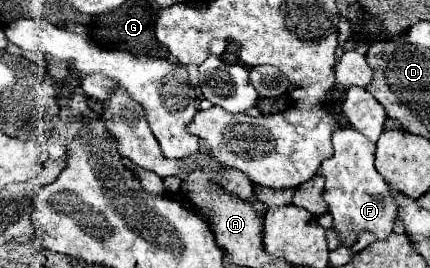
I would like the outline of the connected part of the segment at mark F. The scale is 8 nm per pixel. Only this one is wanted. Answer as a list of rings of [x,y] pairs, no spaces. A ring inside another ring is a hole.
[[[350,127],[336,129],[332,143],[334,155],[322,163],[320,173],[326,179],[324,201],[328,203],[328,213],[334,219],[334,231],[342,239],[352,237],[352,241],[356,241],[360,233],[374,233],[378,241],[384,241],[398,223],[398,209],[392,199],[390,185],[374,167],[376,143]]]

